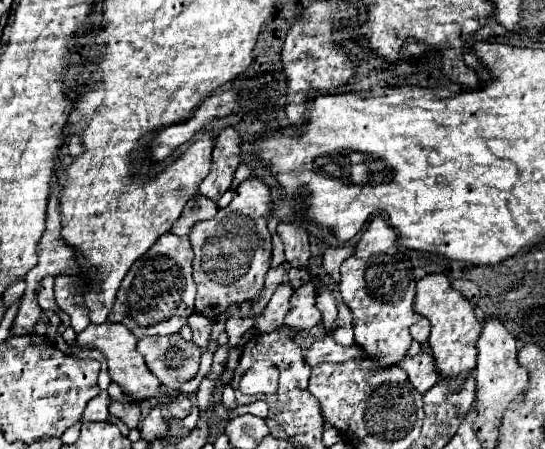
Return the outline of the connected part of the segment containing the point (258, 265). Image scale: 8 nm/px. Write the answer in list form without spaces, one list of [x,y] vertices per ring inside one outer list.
[[[250,177],[242,181],[236,189],[236,195],[232,197],[230,205],[224,209],[218,209],[218,213],[208,219],[196,223],[192,231],[188,233],[192,249],[194,249],[194,283],[198,287],[196,293],[196,311],[208,319],[216,319],[230,303],[242,303],[246,299],[258,299],[260,291],[264,287],[264,275],[270,269],[272,259],[272,239],[268,233],[268,217],[270,217],[270,187],[260,177]]]

